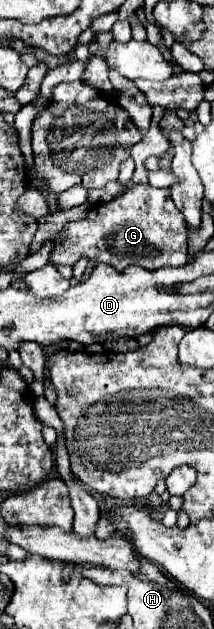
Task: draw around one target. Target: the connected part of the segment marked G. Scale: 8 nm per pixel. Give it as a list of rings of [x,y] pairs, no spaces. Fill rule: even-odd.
[[[134,184],[128,190],[124,190],[120,196],[116,196],[110,202],[102,202],[90,208],[88,216],[78,222],[68,222],[64,228],[64,240],[54,242],[54,250],[50,252],[50,264],[76,264],[82,256],[96,258],[98,262],[106,262],[118,272],[126,270],[132,264],[140,264],[146,270],[158,270],[164,266],[184,266],[188,262],[186,252],[186,240],[188,232],[186,226],[182,226],[182,214],[170,202],[170,190],[168,188],[154,188],[150,184]]]

